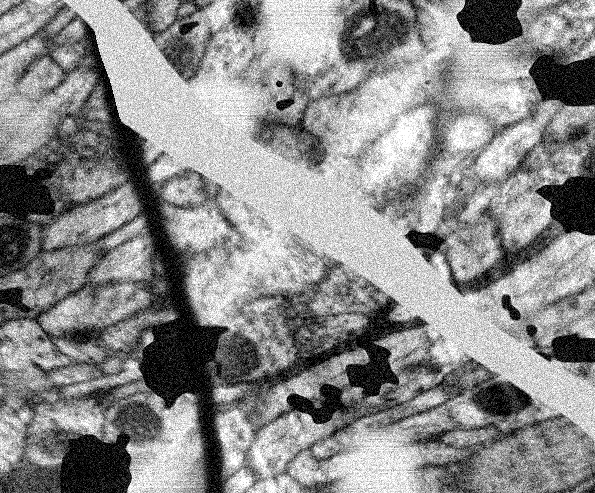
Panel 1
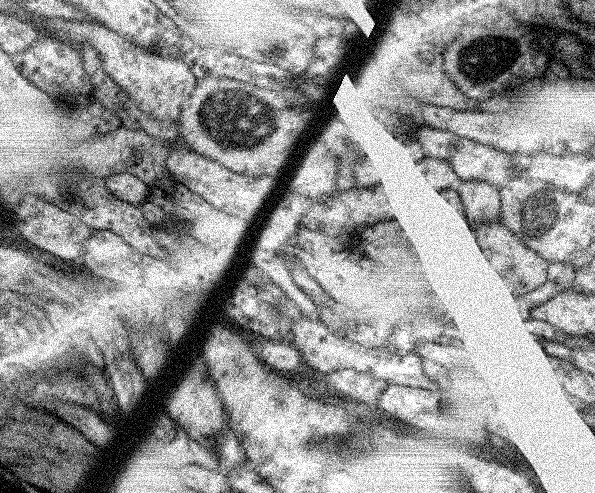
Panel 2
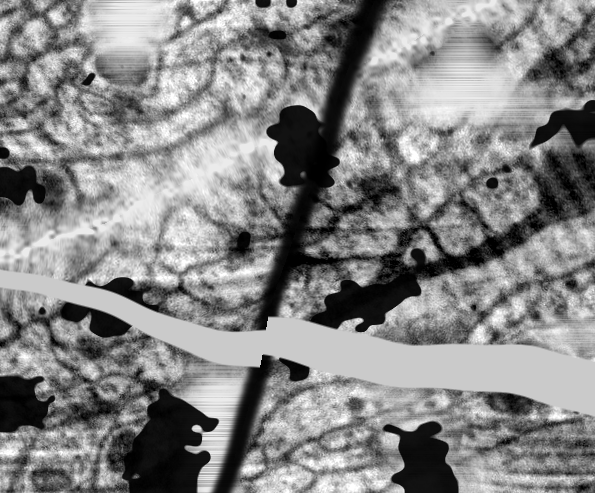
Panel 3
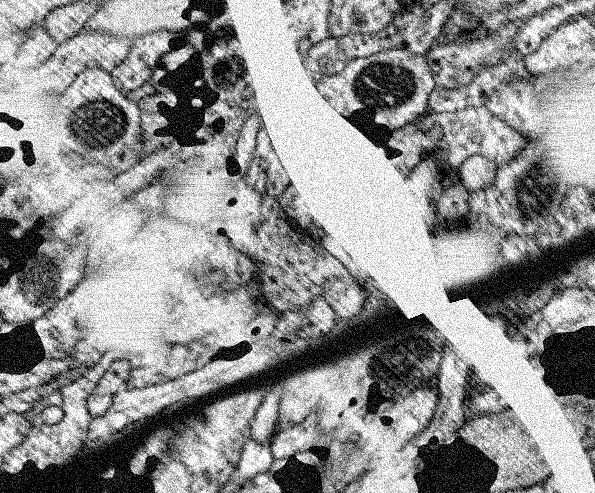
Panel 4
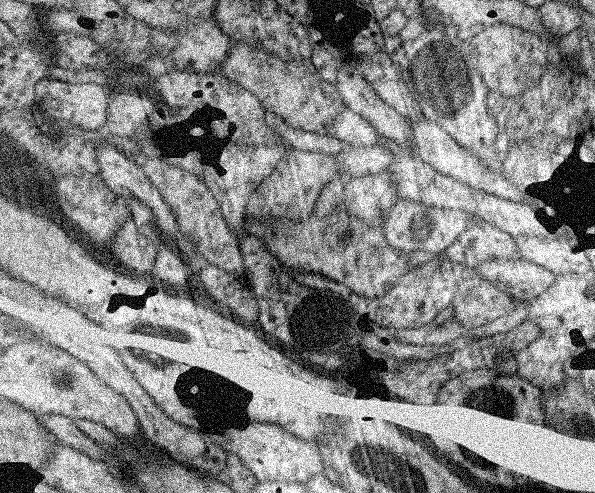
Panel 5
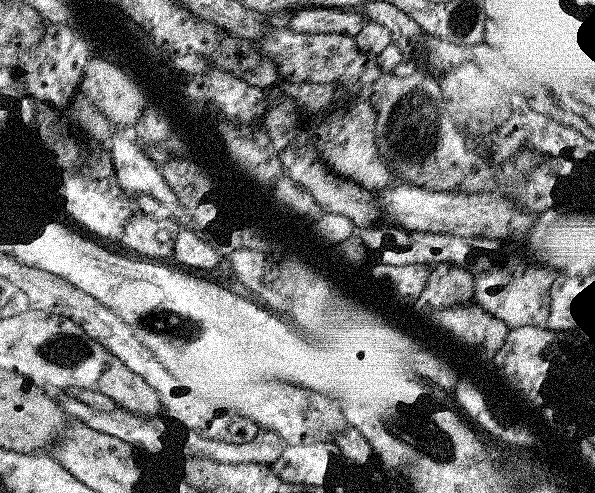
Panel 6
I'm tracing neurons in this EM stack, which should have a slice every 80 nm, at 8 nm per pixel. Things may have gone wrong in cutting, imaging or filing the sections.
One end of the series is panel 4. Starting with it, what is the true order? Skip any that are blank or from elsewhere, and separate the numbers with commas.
4, 2, 3, 1, 6, 5

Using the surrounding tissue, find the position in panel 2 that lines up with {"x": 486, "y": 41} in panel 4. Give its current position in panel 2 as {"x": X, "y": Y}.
{"x": 132, "y": 59}

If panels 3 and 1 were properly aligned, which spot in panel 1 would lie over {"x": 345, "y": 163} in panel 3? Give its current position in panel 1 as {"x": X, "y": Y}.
{"x": 373, "y": 163}

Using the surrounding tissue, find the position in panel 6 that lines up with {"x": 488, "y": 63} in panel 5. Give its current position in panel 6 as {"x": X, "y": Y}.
{"x": 461, "y": 108}

